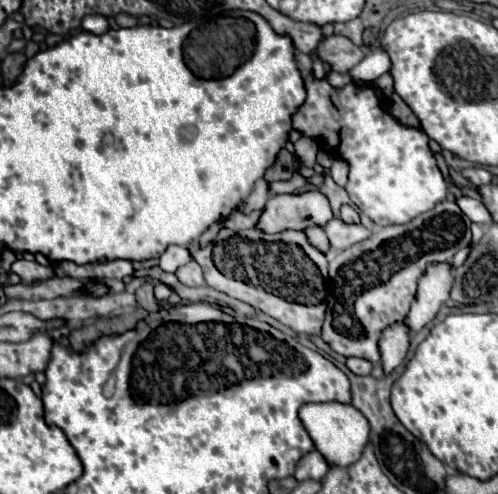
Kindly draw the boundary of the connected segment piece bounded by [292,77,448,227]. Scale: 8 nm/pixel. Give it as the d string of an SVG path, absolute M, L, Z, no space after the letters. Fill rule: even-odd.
M306 77L306 89L308 97L306 103L298 109L298 113L292 119L294 129L302 131L304 135L310 137L324 137L326 139L326 149L328 149L328 139L340 139L338 143L338 155L348 161L350 165L350 179L346 183L346 191L354 205L366 213L376 225L402 225L418 217L420 213L432 209L436 203L444 201L448 191L444 187L444 177L440 169L436 167L434 155L428 147L428 137L424 131L404 127L400 125L388 109L388 101L380 99L372 87L368 89L356 89L354 83L334 89L328 85L326 79L318 81L312 77Z

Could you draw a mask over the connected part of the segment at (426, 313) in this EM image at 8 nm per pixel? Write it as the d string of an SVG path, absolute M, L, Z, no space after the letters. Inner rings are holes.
M448 263L434 265L434 267L430 265L428 273L420 277L416 301L412 303L412 309L404 319L404 325L408 327L410 335L420 331L424 325L428 325L436 317L438 309L448 299L450 279L452 279L452 273Z

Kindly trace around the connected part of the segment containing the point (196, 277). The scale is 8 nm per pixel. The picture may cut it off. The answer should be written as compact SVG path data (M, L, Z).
M190 261L184 267L180 267L176 271L176 277L186 287L202 287L204 285L204 275L202 275L202 269L196 261Z

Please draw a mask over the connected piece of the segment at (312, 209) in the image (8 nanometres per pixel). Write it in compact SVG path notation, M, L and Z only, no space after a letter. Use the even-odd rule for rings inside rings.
M318 189L304 193L276 193L272 195L256 229L262 233L282 233L288 229L306 231L308 227L324 227L332 219L332 209L328 197Z

